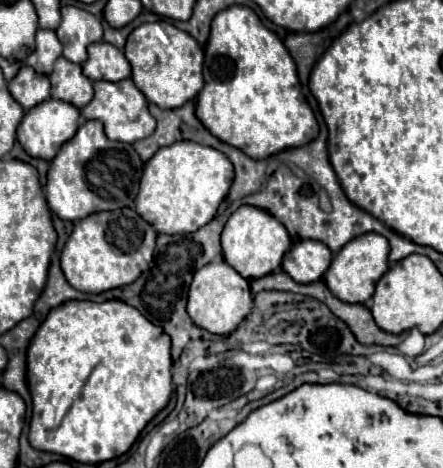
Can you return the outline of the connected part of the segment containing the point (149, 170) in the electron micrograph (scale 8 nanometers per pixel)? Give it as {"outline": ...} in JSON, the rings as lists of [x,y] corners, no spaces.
{"outline":[[[177,141],[161,147],[145,165],[139,195],[135,199],[137,213],[155,227],[157,233],[177,235],[193,233],[207,225],[233,183],[233,163],[221,151],[195,141]]]}

